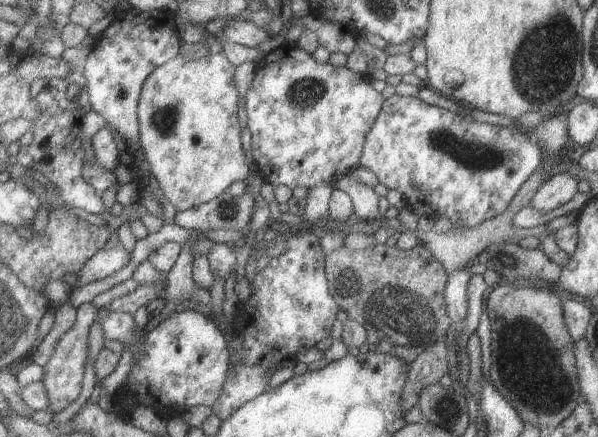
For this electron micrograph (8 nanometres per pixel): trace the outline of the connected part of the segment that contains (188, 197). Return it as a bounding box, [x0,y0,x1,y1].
[139,52,266,211]

